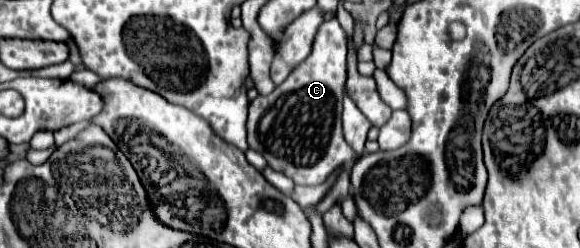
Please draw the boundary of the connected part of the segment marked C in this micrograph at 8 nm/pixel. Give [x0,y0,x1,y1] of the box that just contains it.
[248,19,358,185]

